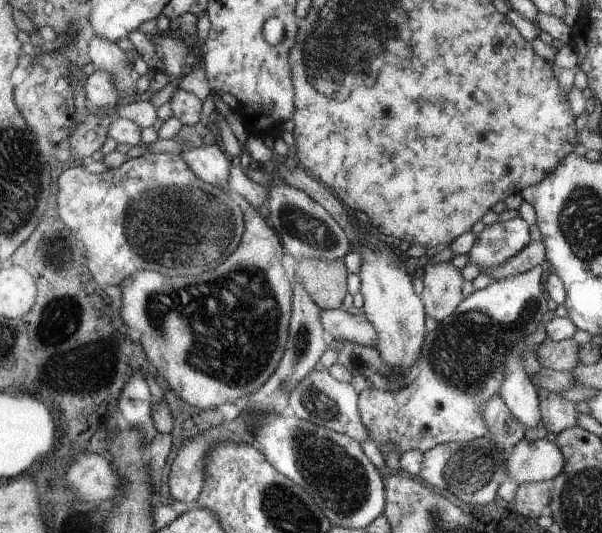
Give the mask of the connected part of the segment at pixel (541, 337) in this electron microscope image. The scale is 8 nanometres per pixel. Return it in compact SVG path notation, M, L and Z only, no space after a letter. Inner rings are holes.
M543 330L528 335L523 343L512 347L505 362L506 376L501 386L501 399L507 403L507 407L515 415L516 419L522 421L527 429L538 428L541 422L541 412L537 388L524 372L519 353L530 346L540 345L547 339Z

